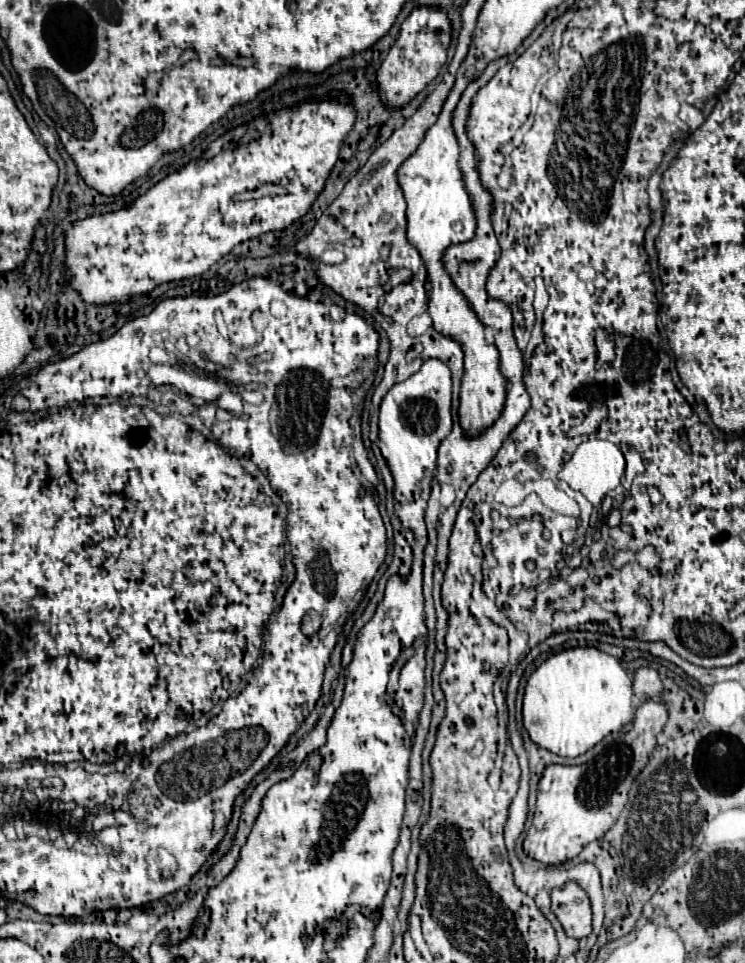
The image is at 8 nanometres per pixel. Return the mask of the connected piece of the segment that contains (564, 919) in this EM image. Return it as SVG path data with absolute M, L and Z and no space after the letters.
M568 882L566 886L552 890L552 912L560 920L566 936L570 938L588 938L592 932L592 912L586 892Z

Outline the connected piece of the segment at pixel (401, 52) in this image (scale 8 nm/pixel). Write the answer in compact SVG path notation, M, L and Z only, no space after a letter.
M416 8L404 22L400 36L392 44L388 56L376 74L378 96L386 108L404 108L410 100L420 94L440 72L446 62L446 50L450 44L452 26L444 12L438 8Z

